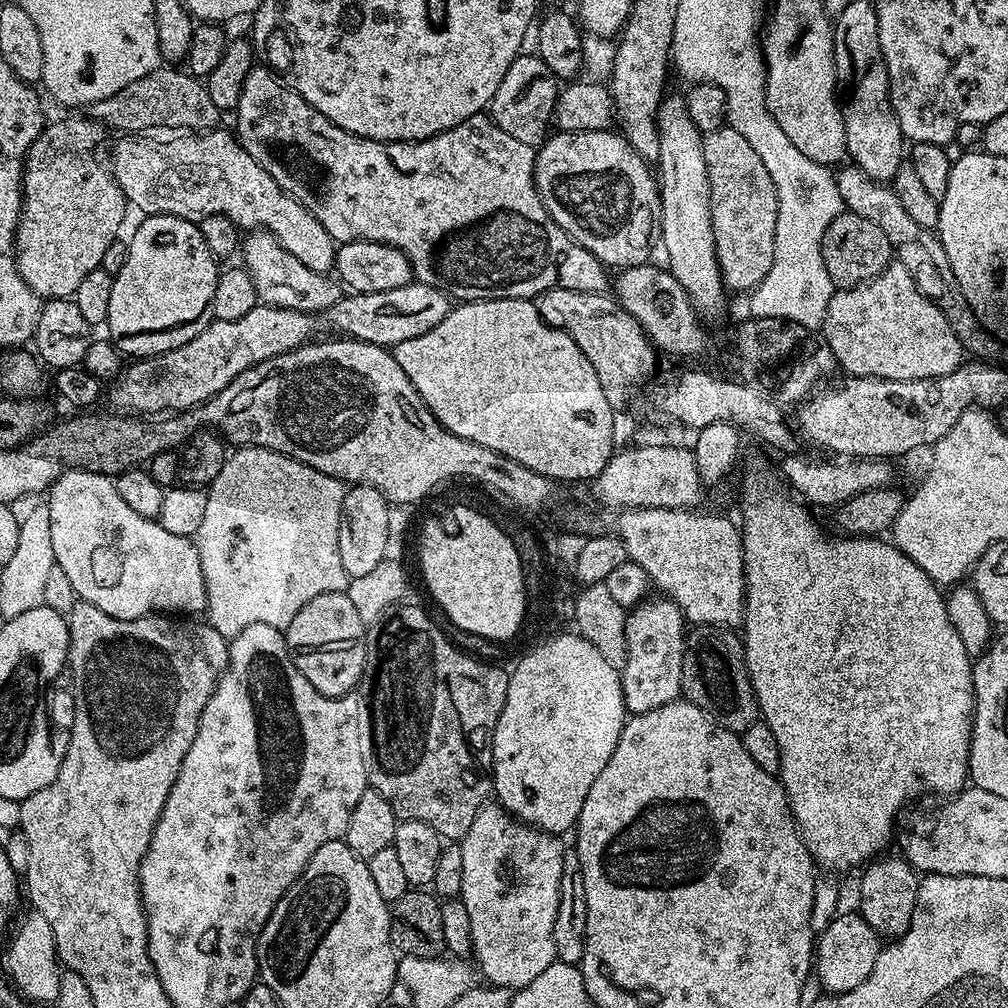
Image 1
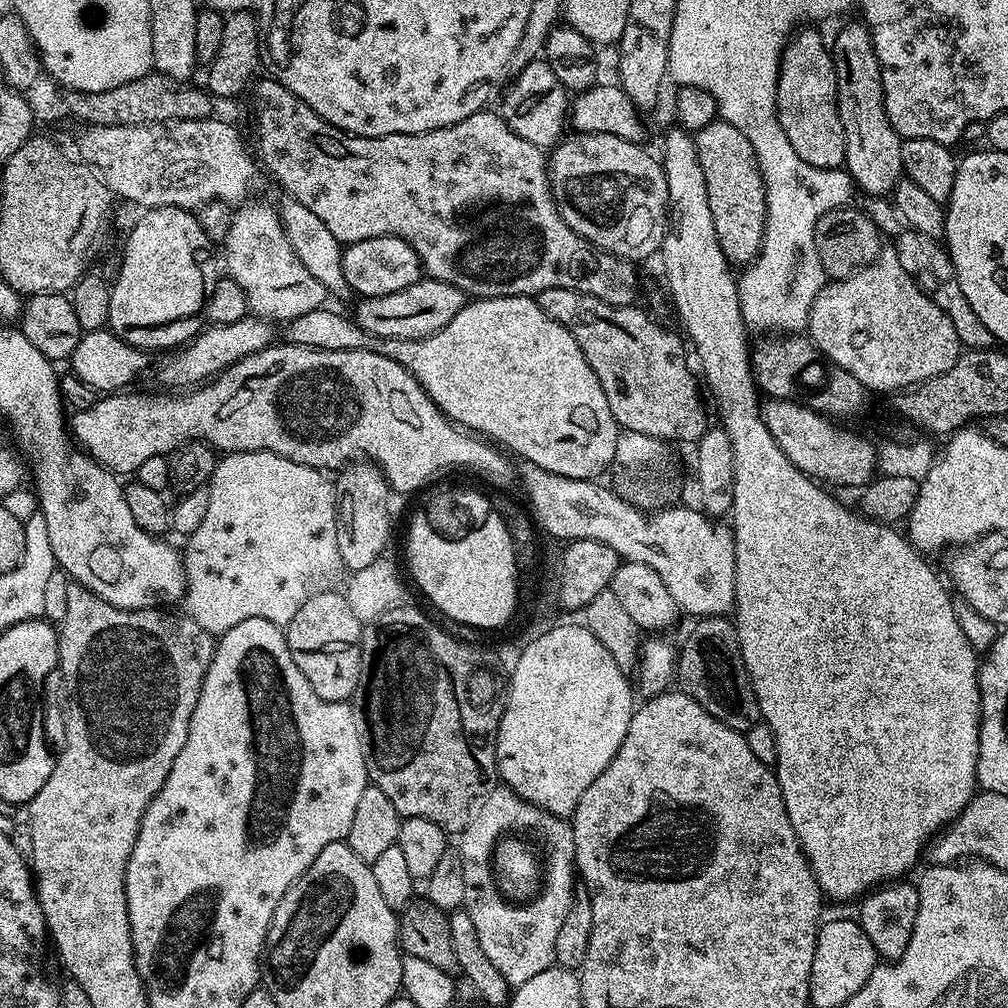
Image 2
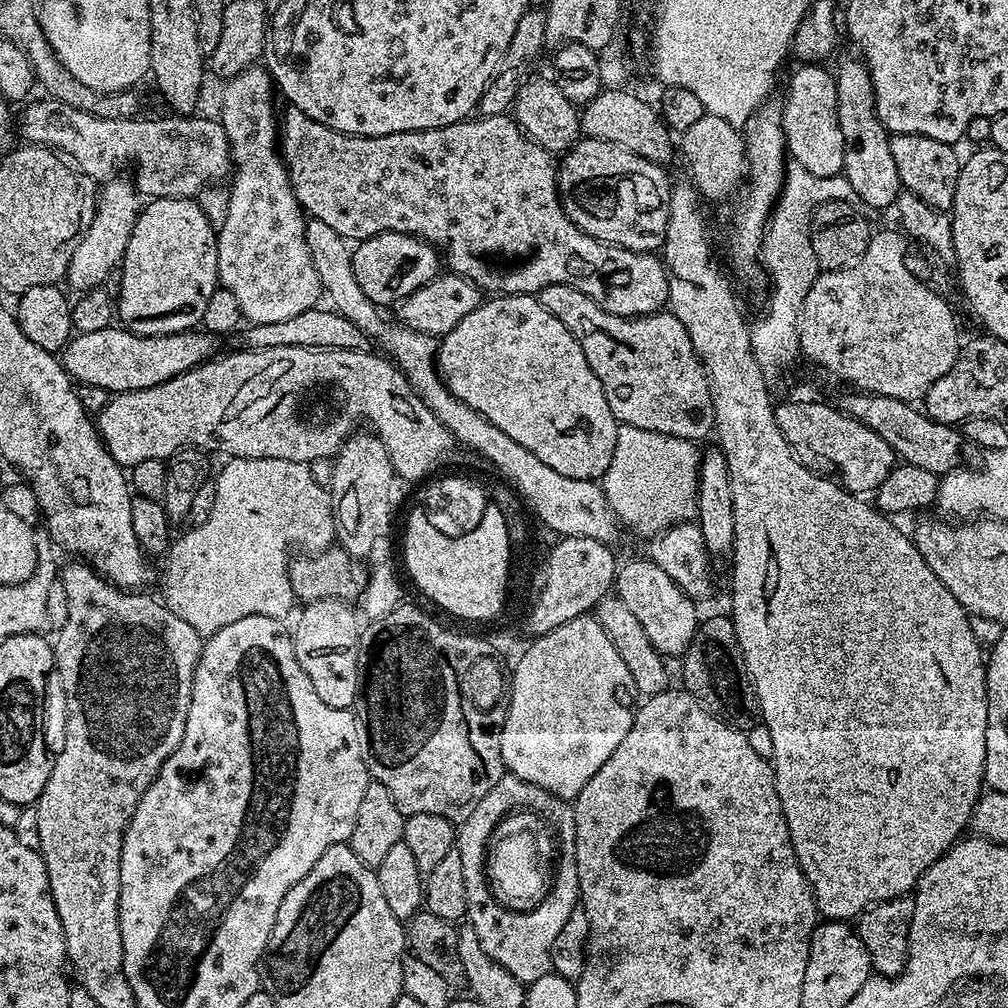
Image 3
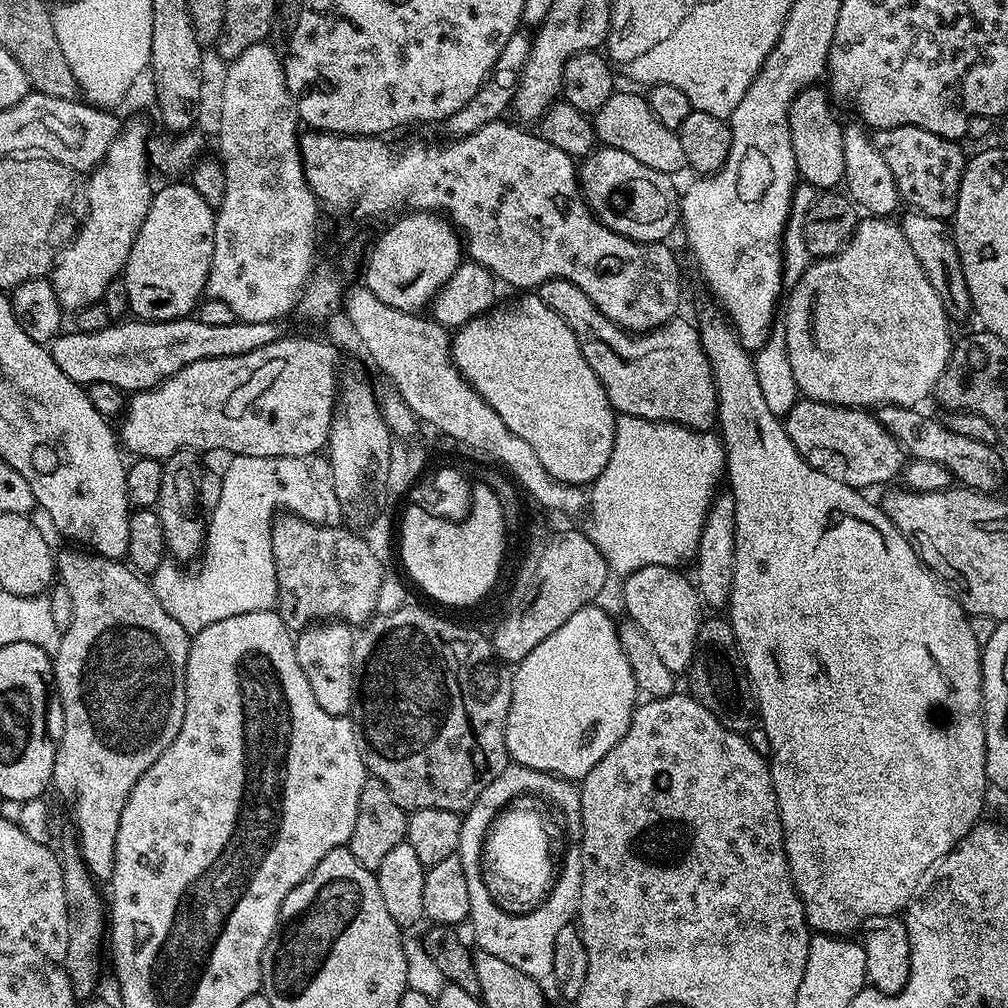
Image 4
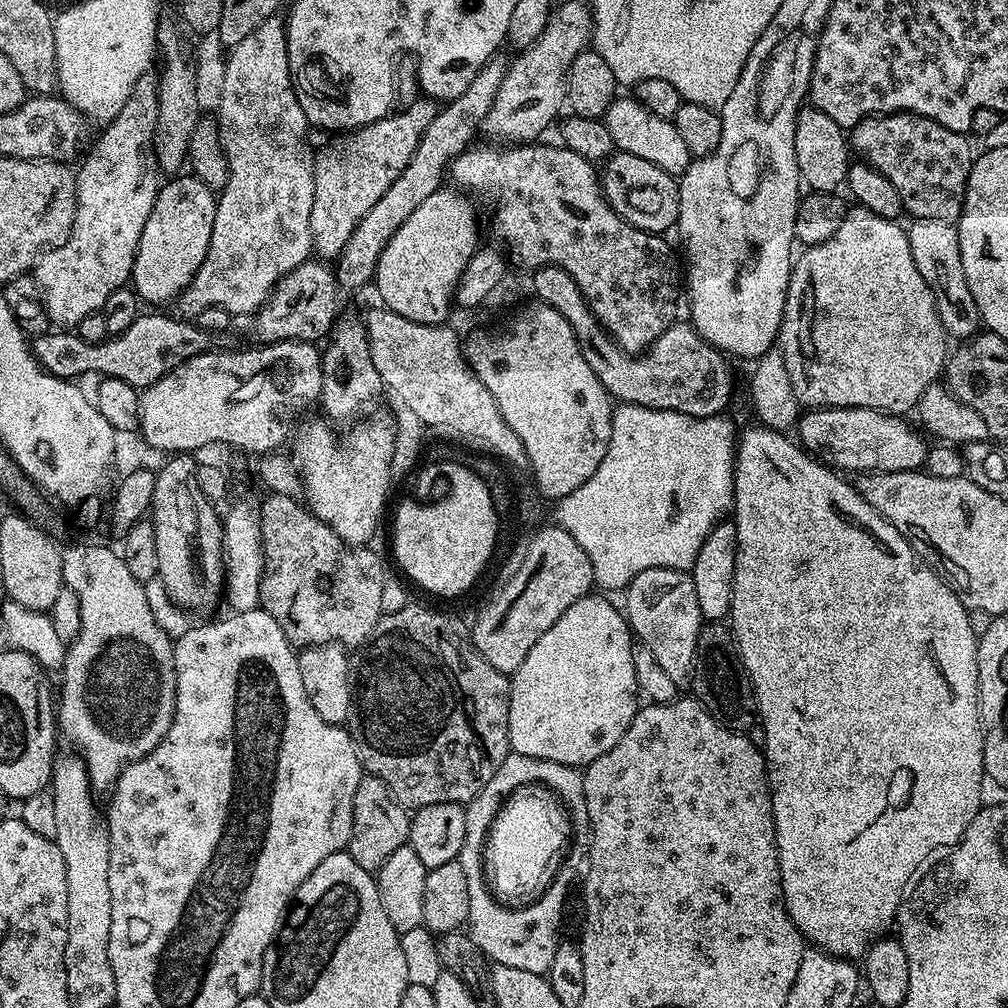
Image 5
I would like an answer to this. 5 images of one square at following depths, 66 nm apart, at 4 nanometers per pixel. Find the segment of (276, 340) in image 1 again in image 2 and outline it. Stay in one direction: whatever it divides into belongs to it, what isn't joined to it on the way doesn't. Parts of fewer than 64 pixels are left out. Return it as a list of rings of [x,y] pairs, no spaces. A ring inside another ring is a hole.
[[[421,278],[406,286],[406,290],[370,296],[359,303],[354,319],[362,330],[382,338],[414,339],[419,342],[442,330],[442,326],[446,326],[446,322],[450,322],[450,318],[454,318],[454,314],[464,308],[466,293],[458,290],[458,286],[450,286],[450,282]],[[255,314],[244,316],[238,322],[205,327],[179,351],[169,355],[172,357],[157,370],[156,380],[164,390],[191,390],[225,372],[231,364],[238,362],[242,357],[269,347],[274,340],[272,328],[273,325],[269,321],[261,320]]]

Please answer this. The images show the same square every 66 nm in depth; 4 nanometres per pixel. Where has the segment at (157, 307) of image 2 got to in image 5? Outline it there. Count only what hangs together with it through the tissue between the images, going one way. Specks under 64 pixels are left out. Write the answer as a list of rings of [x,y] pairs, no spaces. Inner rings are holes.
[[[180,174],[169,180],[172,180],[169,184],[161,183],[154,206],[150,210],[150,218],[146,218],[146,226],[142,226],[142,238],[138,242],[130,277],[131,287],[145,305],[158,304],[168,298],[175,299],[184,291],[187,284],[192,281],[193,274],[200,269],[206,258],[210,246],[210,234],[214,230],[217,193],[191,174]]]

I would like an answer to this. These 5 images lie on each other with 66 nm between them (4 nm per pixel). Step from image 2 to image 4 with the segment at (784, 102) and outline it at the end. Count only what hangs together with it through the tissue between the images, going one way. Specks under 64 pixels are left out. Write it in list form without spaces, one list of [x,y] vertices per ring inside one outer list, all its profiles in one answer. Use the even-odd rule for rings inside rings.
[[[823,87],[803,88],[788,111],[790,142],[794,142],[794,162],[799,179],[817,190],[835,189],[843,181],[846,170],[846,154],[842,146],[844,129],[841,121],[836,121],[828,100],[829,93]]]

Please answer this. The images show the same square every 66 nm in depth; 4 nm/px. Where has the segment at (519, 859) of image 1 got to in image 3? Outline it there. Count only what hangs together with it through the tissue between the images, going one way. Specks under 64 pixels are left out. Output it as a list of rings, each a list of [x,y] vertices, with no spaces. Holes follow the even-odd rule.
[[[505,774],[487,792],[486,798],[474,806],[474,814],[466,818],[458,826],[456,849],[462,858],[462,879],[466,881],[466,902],[470,927],[478,934],[478,942],[482,942],[482,950],[490,954],[494,962],[506,966],[514,978],[518,978],[526,986],[538,978],[552,972],[551,947],[554,938],[561,933],[562,926],[580,903],[580,887],[578,886],[578,846],[576,845],[576,823],[572,804],[547,792],[542,786],[534,786],[522,778]],[[510,812],[537,812],[550,827],[558,841],[558,863],[554,868],[554,879],[548,895],[534,910],[529,912],[510,912],[502,907],[488,887],[486,875],[486,853],[488,842],[492,839],[492,831],[496,823]]]

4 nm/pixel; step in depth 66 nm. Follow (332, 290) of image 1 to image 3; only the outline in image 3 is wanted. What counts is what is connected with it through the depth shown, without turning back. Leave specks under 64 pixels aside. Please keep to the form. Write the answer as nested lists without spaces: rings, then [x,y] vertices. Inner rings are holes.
[[[253,66],[247,68],[245,72],[239,72],[237,76],[232,77],[223,85],[224,97],[221,98],[220,113],[218,119],[220,125],[226,130],[226,138],[230,146],[230,154],[232,155],[232,167],[234,171],[231,173],[230,181],[232,185],[227,189],[230,194],[230,210],[226,213],[226,222],[222,222],[222,226],[216,233],[216,245],[218,246],[218,274],[220,275],[219,287],[230,290],[230,294],[234,294],[234,298],[238,298],[238,306],[242,310],[244,320],[252,324],[283,322],[286,318],[292,318],[302,311],[310,310],[317,307],[322,300],[322,289],[320,287],[320,279],[314,270],[314,262],[310,262],[310,250],[306,246],[306,238],[304,237],[304,226],[306,223],[306,213],[300,207],[300,202],[292,189],[292,183],[288,177],[288,167],[284,165],[284,158],[280,154],[278,147],[278,108],[272,105],[272,92],[274,96],[274,80],[267,68],[263,66]]]

